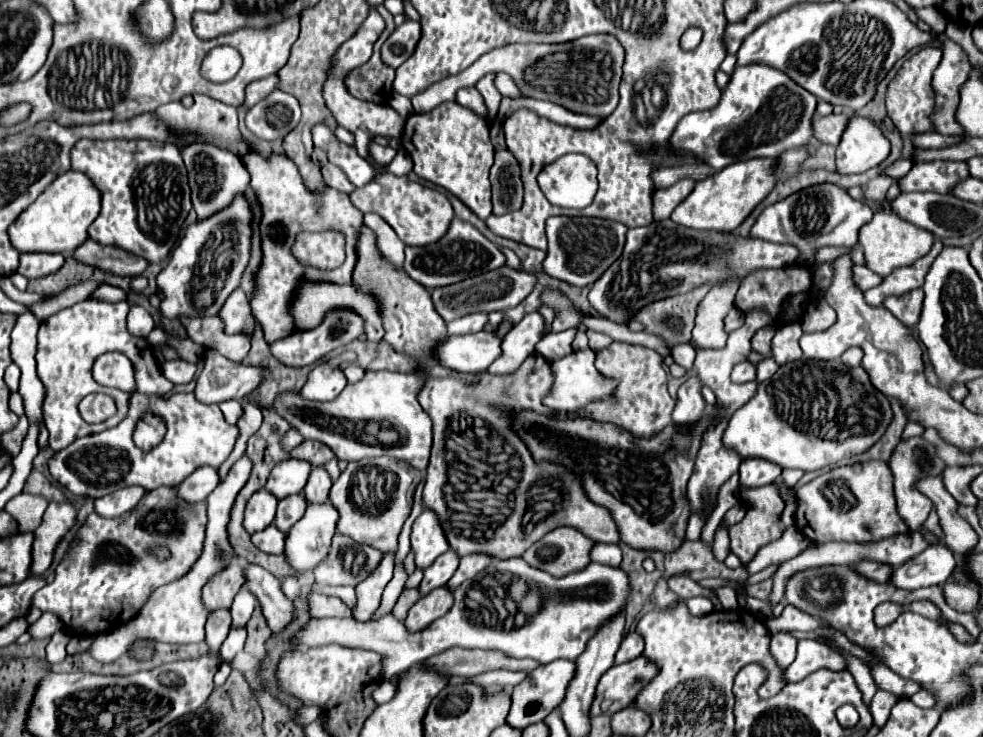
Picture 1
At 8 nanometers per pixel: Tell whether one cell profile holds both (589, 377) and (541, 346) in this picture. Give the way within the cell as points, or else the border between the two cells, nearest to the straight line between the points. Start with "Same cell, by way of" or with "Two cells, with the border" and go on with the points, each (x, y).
Two cells, with the border (552, 365), (554, 364), (554, 361), (559, 361), (560, 359), (562, 359), (562, 357), (566, 357), (566, 355), (572, 353), (573, 350)

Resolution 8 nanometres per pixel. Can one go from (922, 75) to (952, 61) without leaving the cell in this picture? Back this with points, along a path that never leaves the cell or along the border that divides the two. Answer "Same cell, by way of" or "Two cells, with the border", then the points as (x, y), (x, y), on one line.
Two cells, with the border (935, 132), (933, 114), (935, 111), (936, 94), (932, 87), (932, 79), (939, 62), (942, 62), (943, 46), (941, 44)

